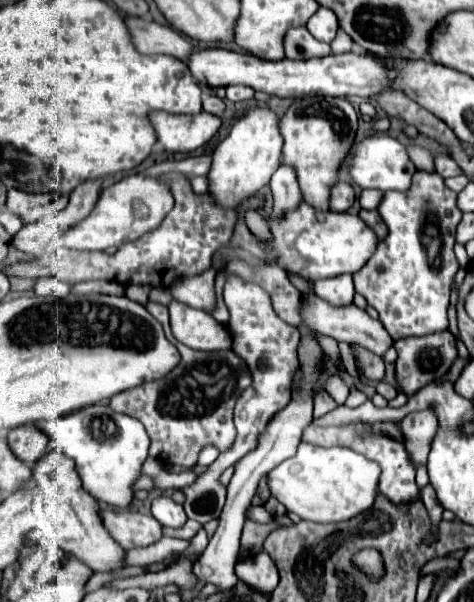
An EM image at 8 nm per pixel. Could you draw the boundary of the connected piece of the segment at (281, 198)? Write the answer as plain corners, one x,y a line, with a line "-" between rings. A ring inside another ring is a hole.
280,164
280,168
274,172
270,180
270,188
274,194
274,212
284,212
288,208
294,208
302,198
298,180
294,176
294,168
288,164

